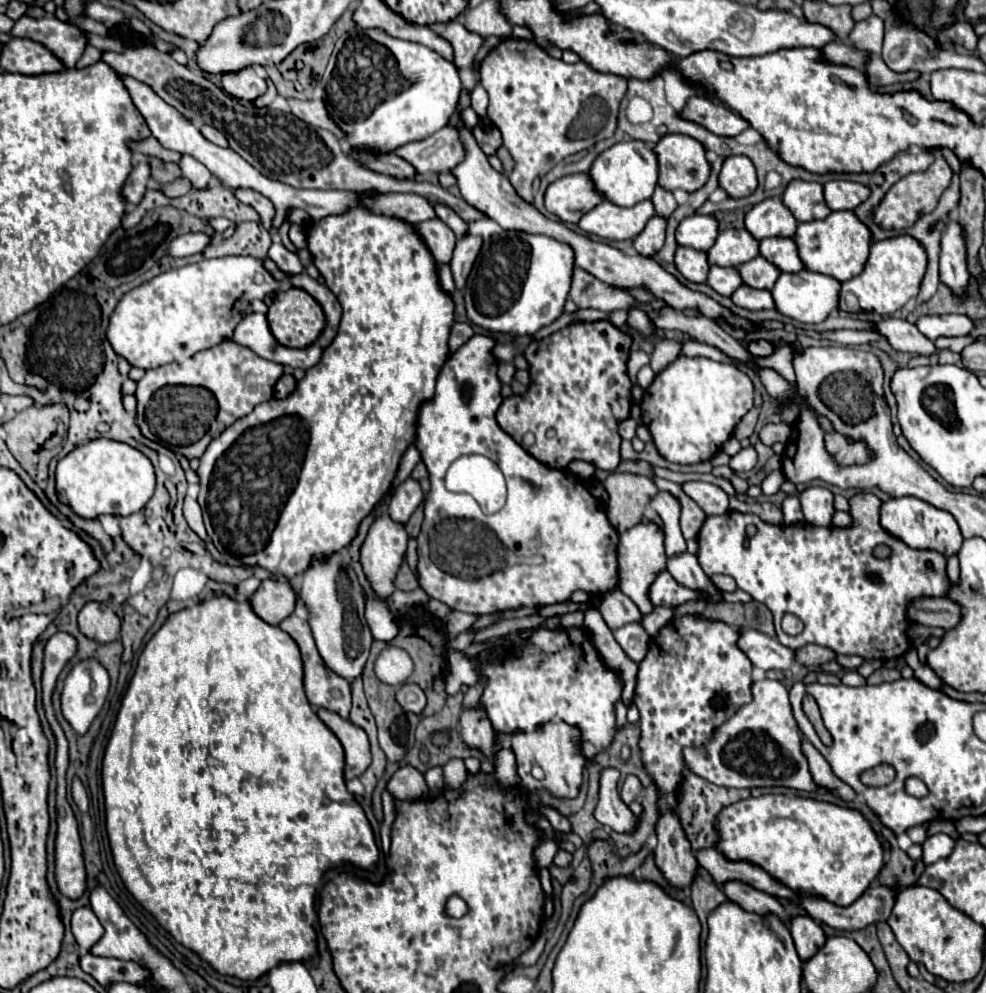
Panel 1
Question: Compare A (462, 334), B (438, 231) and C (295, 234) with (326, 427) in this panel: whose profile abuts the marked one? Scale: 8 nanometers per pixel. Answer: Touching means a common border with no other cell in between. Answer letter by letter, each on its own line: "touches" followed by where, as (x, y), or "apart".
A: touches (448, 338)
B: touches (425, 245)
C: touches (305, 233)

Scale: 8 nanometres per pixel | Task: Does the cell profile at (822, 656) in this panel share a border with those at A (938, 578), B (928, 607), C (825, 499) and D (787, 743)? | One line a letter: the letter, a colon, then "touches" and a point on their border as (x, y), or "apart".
A: touches (818, 645)
B: apart
C: apart
D: apart

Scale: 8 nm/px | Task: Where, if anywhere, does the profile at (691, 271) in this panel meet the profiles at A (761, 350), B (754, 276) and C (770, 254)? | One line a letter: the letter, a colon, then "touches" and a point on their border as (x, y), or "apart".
A: apart
B: apart
C: apart

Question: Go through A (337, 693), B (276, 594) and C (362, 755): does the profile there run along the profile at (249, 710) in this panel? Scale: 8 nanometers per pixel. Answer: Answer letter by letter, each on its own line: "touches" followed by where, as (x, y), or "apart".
A: touches (302, 662)
B: touches (261, 617)
C: touches (335, 737)

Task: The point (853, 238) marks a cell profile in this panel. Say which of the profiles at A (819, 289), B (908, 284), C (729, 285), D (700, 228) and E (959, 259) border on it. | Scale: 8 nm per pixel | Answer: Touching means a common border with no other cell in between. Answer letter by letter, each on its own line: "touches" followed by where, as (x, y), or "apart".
A: touches (824, 273)
B: touches (863, 266)
C: apart
D: apart
E: apart

